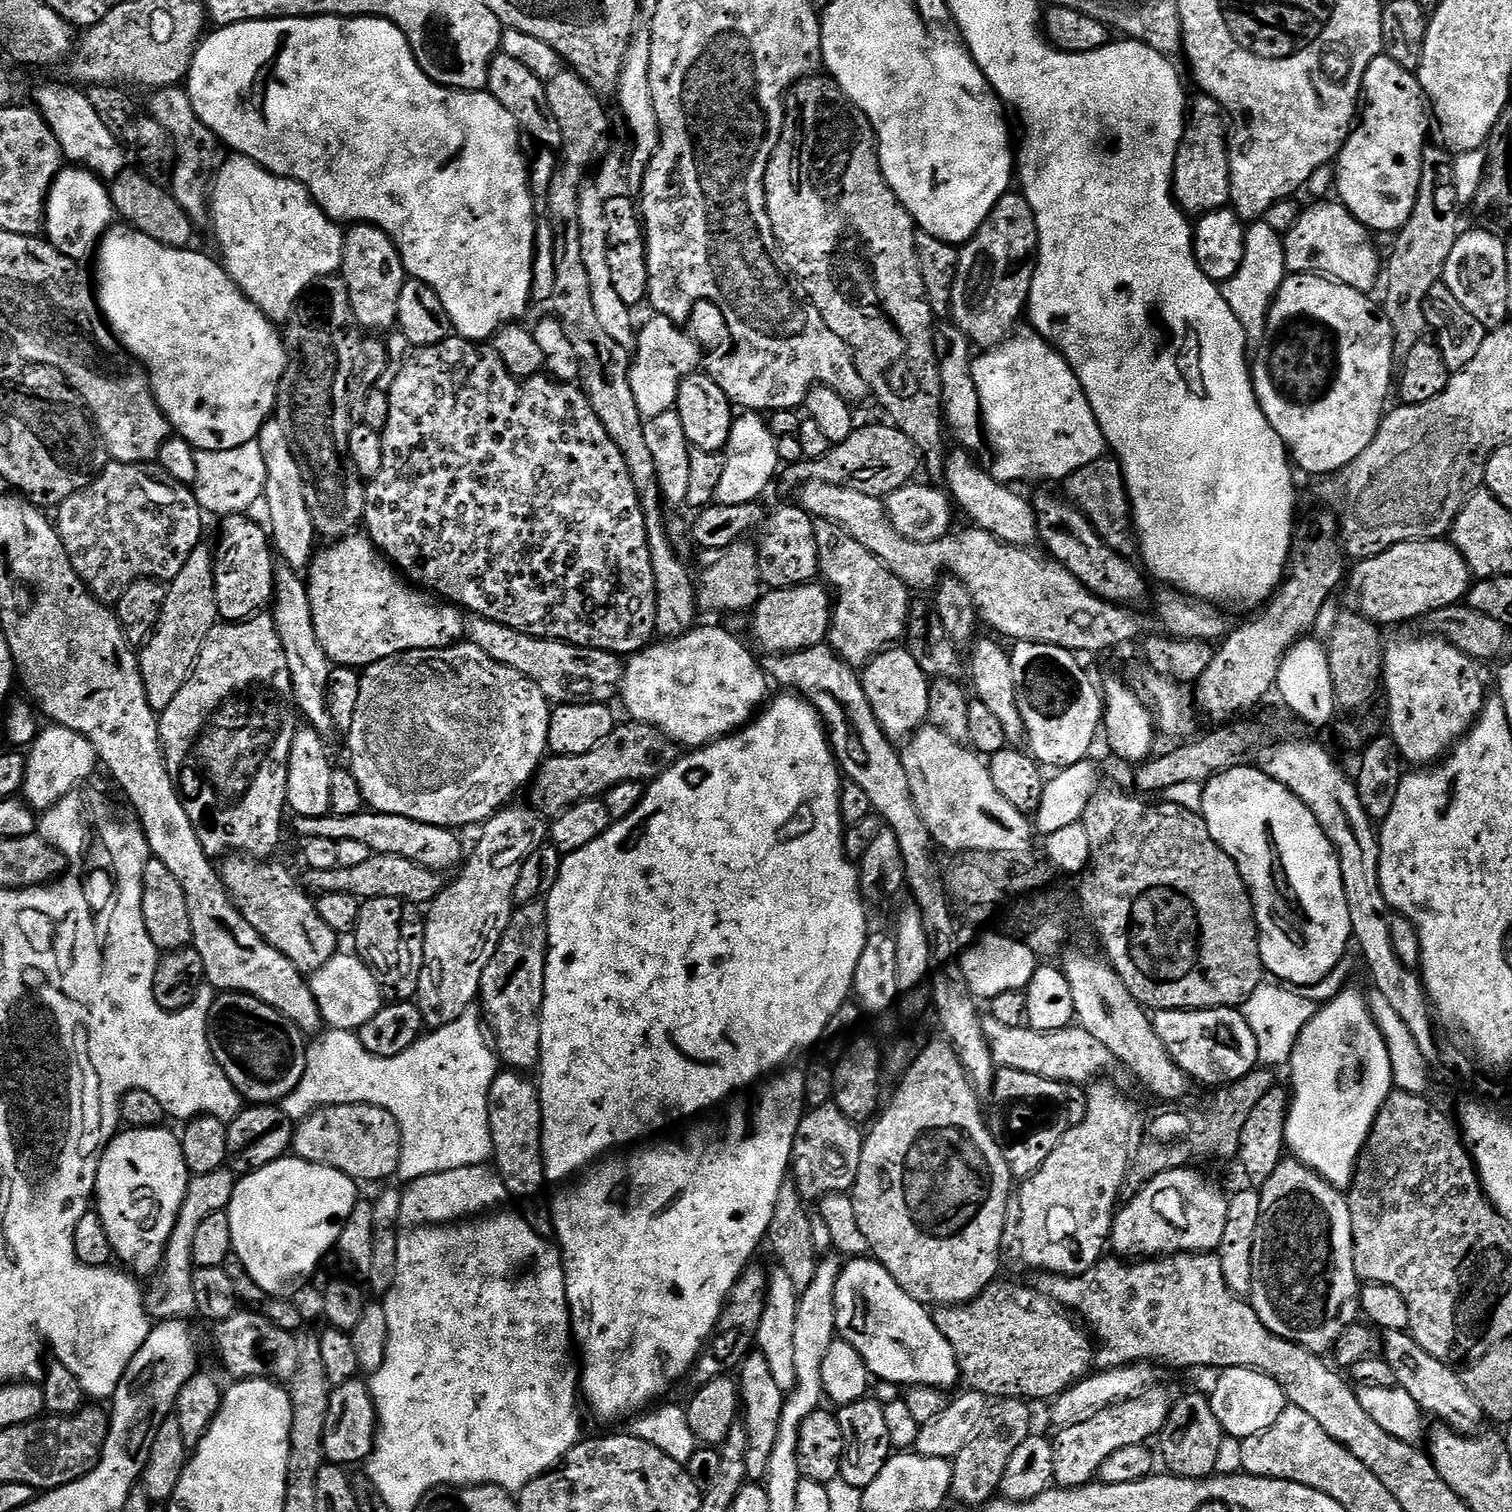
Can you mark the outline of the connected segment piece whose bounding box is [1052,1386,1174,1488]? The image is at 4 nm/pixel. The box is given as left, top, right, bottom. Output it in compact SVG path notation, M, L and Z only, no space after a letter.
M1153 1386L1141 1396L1133 1400L1127 1400L1121 1404L1102 1410L1102 1414L1094 1414L1090 1422L1080 1422L1078 1426L1059 1429L1052 1440L1054 1446L1054 1481L1061 1488L1082 1488L1093 1483L1100 1475L1100 1467L1112 1454L1122 1450L1122 1446L1134 1446L1135 1444L1148 1444L1152 1439L1159 1437L1160 1431L1168 1420L1168 1414L1172 1411L1174 1396L1171 1396L1161 1386Z

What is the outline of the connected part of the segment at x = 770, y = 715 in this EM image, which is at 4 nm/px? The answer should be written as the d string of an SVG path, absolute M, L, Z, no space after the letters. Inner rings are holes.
M780 694L780 695L784 695L784 696L780 696L780 697L778 697L778 698L777 698L777 700L776 700L776 701L774 701L774 700L775 700L775 699L773 699L773 700L772 700L772 701L771 701L771 703L769 703L769 704L768 704L768 705L767 705L767 707L765 707L765 708L764 708L764 709L763 709L763 711L761 711L761 712L760 712L760 713L759 713L759 715L757 715L757 716L756 716L756 717L755 717L755 719L753 719L753 720L752 720L752 721L751 721L751 723L749 723L749 724L748 724L748 725L747 725L747 727L745 727L745 728L744 728L744 729L743 729L743 730L737 730L737 731L735 731L735 732L733 732L733 733L732 733L732 735L731 735L731 736L722 736L722 737L720 737L720 739L719 739L719 740L713 740L713 741L712 741L712 743L711 743L711 744L706 744L706 745L704 745L704 747L702 747L702 748L697 748L697 749L695 749L695 750L692 750L692 751L689 751L689 752L688 752L688 753L687 753L687 754L684 754L684 755L681 755L681 757L680 757L680 759L679 759L679 760L675 760L675 762L674 762L674 763L672 763L672 765L671 765L671 766L670 766L670 770L666 770L666 771L665 771L665 772L664 772L664 773L662 773L662 775L661 775L661 776L660 776L660 777L658 777L658 778L657 778L657 779L656 779L656 780L653 780L653 781L651 781L651 783L649 783L649 784L648 784L648 785L647 785L647 787L645 787L645 788L648 788L648 789L646 789L646 790L645 790L645 792L644 792L644 797L642 797L642 798L641 798L641 800L640 800L640 805L638 805L638 806L637 806L637 808L636 808L636 809L634 809L634 810L633 810L633 812L632 812L632 813L630 813L630 814L629 814L629 816L624 816L624 817L622 817L622 818L621 818L621 820L620 820L620 817L619 817L619 819L617 819L617 820L616 820L616 821L615 821L615 822L614 822L614 823L612 823L612 825L611 825L611 826L610 826L610 827L608 827L608 829L607 829L607 830L606 830L606 834L602 834L602 838L594 838L594 842L590 842L590 846L582 846L582 850L578 850L578 851L577 851L577 852L570 852L570 853L567 853L567 855L565 855L565 856L564 856L564 857L563 857L563 859L561 859L561 862L560 862L560 873L559 873L559 874L558 874L558 882L554 882L554 890L550 890L550 894L549 894L549 895L548 895L548 897L547 897L547 898L546 898L546 907L547 907L547 909L548 909L548 957L547 957L547 958L546 958L546 970L545 970L545 971L544 971L544 1001L543 1001L543 1002L542 1002L542 1010L541 1010L541 1011L540 1011L540 1062L539 1062L539 1065L538 1065L538 1073L539 1073L539 1072L540 1072L540 1080L539 1080L539 1079L538 1079L538 1087L539 1087L539 1090L540 1090L540 1105L541 1105L541 1106L542 1106L542 1118L543 1118L543 1119L544 1119L544 1121L543 1121L543 1122L542 1122L542 1152L543 1152L543 1160L544 1160L544 1178L545 1178L545 1181L547 1181L547 1183L548 1183L548 1184L549 1184L549 1185L550 1185L550 1192L551 1192L551 1188L552 1188L552 1204L551 1204L551 1203L550 1203L550 1211L551 1211L551 1216L552 1216L552 1224L553 1224L553 1226L554 1226L554 1228L555 1228L555 1235L554 1235L554 1240L555 1240L555 1243L556 1243L556 1244L557 1244L557 1245L558 1245L558 1248L559 1248L559 1251L560 1251L560 1252L561 1252L561 1253L562 1253L562 1259L563 1259L563 1262L564 1262L564 1277L565 1277L565 1278L566 1278L566 1298L567 1298L567 1299L568 1299L568 1309L569 1309L569 1310L570 1310L570 1314L571 1314L571 1315L572 1315L572 1334L573 1334L573 1337L574 1337L574 1344L575 1344L575 1347L576 1347L576 1348L577 1348L577 1349L578 1349L578 1352L579 1352L579 1355L580 1355L580 1356L581 1356L581 1357L582 1357L582 1371L581 1371L581 1374L580 1374L580 1388L581 1388L581 1389L582 1389L582 1396L583 1396L583 1399L584 1399L584 1400L585 1400L585 1401L586 1401L586 1404L587 1404L587 1407L588 1407L588 1404L589 1404L589 1406L590 1406L590 1407L592 1407L592 1412L593 1412L593 1414L594 1414L594 1415L596 1415L596 1416L597 1416L597 1418L598 1418L598 1419L600 1419L600 1420L620 1420L620 1419L622 1419L622 1418L623 1418L623 1416L628 1416L628 1417L627 1417L627 1418L632 1418L632 1417L635 1417L635 1416L636 1416L636 1415L637 1415L637 1414L640 1414L640 1413L643 1413L643 1412L644 1412L644 1411L645 1411L645 1409L647 1409L647 1408L648 1408L648 1407L649 1407L649 1405L651 1405L651 1404L648 1404L648 1403L650 1403L650 1402L651 1402L651 1400L656 1400L656 1401L654 1401L654 1402L660 1402L660 1401L663 1401L663 1400L664 1400L664 1399L665 1399L665 1397L667 1397L667 1396L664 1396L664 1395L666 1395L666 1394L667 1394L667 1392L668 1392L668 1391L670 1391L670 1390L671 1390L671 1388L672 1388L672 1387L674 1387L674 1386L675 1386L675 1384L676 1384L676 1383L678 1383L678 1382L679 1382L679 1380L680 1380L680 1379L682 1379L682 1378L683 1378L683 1376L684 1376L684 1375L685 1375L685 1376L684 1376L684 1379L685 1379L685 1377L687 1377L687 1376L688 1376L688 1375L689 1375L689 1373L691 1373L691 1372L692 1372L692 1371L693 1371L693 1369L695 1369L695 1366L696 1366L696 1361L697 1361L697 1360L699 1360L699 1359L700 1359L700 1357L701 1357L701 1355L702 1355L702 1353L703 1353L703 1352L704 1352L704 1351L705 1351L705 1348L706 1348L706 1342L708 1342L708 1341L711 1341L711 1339L712 1339L712 1337L713 1337L713 1335L714 1335L714 1333L715 1333L715 1330L716 1330L716 1324L717 1324L717 1322L719 1322L719 1320L720 1320L720 1315L721 1315L721 1314L722 1314L722 1313L723 1313L723 1312L724 1312L724 1306L725 1306L725 1304L727 1304L727 1303L728 1303L728 1296L729 1296L729 1294L730 1294L730 1293L731 1293L731 1292L732 1292L732 1291L733 1291L733 1290L734 1290L734 1286L735 1286L735 1285L736 1285L736 1283L737 1283L737 1282L738 1282L738 1278L739 1278L739 1277L740 1277L740 1275L741 1275L741 1274L743 1274L743 1273L744 1273L744 1270L745 1270L745 1268L747 1268L747 1267L749 1267L749 1265L751 1265L751 1264L752 1264L752 1263L753 1263L753 1260L752 1260L752 1255L754 1255L754 1254L755 1254L755 1252L756 1252L756 1251L758 1251L758 1250L759 1250L759 1248L760 1248L760 1243L761 1243L761 1246L762 1246L762 1245L763 1245L763 1244L764 1244L764 1243L765 1243L765 1240L766 1240L766 1237L767 1237L767 1235L768 1235L768 1227L769 1227L769 1226L770 1226L770 1224L771 1224L771 1219L772 1219L772 1218L773 1218L773 1217L774 1217L774 1210L775 1210L775 1206L776 1206L776 1203L777 1203L777 1202L778 1202L778 1194L779 1194L779 1191L780 1191L780 1190L782 1190L782 1186L783 1186L783 1185L784 1185L784 1183L785 1183L785 1181L787 1181L787 1180L788 1180L788 1179L789 1179L789 1176L790 1176L790 1165L791 1165L791 1163L792 1163L792 1147L793 1147L793 1146L794 1146L794 1138L795 1138L795 1137L796 1137L796 1135L797 1135L797 1134L798 1134L798 1126L799 1126L799 1125L800 1125L800 1119L801 1119L801 1118L802 1118L802 1117L803 1117L803 1116L804 1116L804 1113L805 1113L805 1111L806 1111L806 1105L805 1105L805 1102L804 1102L804 1074L805 1074L805 1069L804 1069L804 1068L803 1068L803 1067L801 1067L801 1068L800 1068L800 1059L802 1059L802 1058L803 1058L803 1056L804 1056L804 1055L806 1055L806 1054L807 1054L807 1052L808 1052L808 1051L810 1051L810 1050L811 1050L811 1048L813 1048L813 1049L815 1049L815 1048L816 1048L816 1047L817 1047L817 1045L819 1045L819 1042L820 1042L820 1039L821 1039L821 1038L822 1038L822 1030L826 1030L826 1022L830 1022L830 1018L834 1018L834 1014L838 1014L838 1010L839 1010L839 1009L840 1009L840 1007L841 1007L841 1006L842 1006L842 1005L844 1005L844 1004L845 1004L845 1003L846 1003L846 1001L847 1001L847 1000L848 1000L848 999L849 999L849 996L850 996L850 993L851 993L851 992L852 992L852 979L853 979L853 978L854 978L854 974L855 974L855 973L856 973L856 971L857 971L857 970L858 970L858 962L859 962L859 961L860 961L860 959L861 959L861 958L862 958L862 950L863 950L863 949L864 949L864 947L865 947L865 946L866 946L866 942L867 942L867 941L868 941L868 937L869 937L869 935L870 935L870 927L869 927L869 928L868 928L868 912L867 912L867 910L868 910L868 911L869 911L869 909L868 909L868 908L867 908L867 907L866 907L866 901L865 901L865 899L864 899L864 897L863 897L863 896L861 896L861 894L860 894L860 873L859 873L859 871L858 871L858 868L857 868L857 865L856 865L856 864L855 864L855 863L853 863L853 861L851 861L851 860L849 860L849 859L848 859L848 856L847 856L847 855L846 855L846 854L845 854L845 853L844 853L844 833L845 833L845 831L846 831L846 826L845 826L845 824L844 824L844 823L843 823L843 822L842 822L842 818L841 818L841 817L840 817L840 786L841 786L841 783L842 783L842 773L841 773L841 771L840 771L840 765L839 765L839 764L837 764L837 762L836 762L836 753L835 753L835 752L833 752L833 750L832 750L832 744L831 744L831 742L829 742L829 740L828 740L828 733L827 733L827 731L826 731L826 729L825 729L825 726L824 726L824 721L823 721L823 720L821 720L821 719L820 719L820 715L818 715L818 714L817 714L817 712L816 712L816 710L815 710L815 708L813 708L813 707L812 707L812 705L811 705L811 704L809 704L809 703L808 703L808 701L807 701L807 700L805 700L805 699L804 699L804 697L803 697L803 696L801 696L801 695L799 695L799 694Z

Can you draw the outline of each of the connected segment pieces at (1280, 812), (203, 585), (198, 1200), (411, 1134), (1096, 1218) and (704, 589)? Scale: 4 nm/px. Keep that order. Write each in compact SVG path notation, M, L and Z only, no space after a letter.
M1260 766L1228 769L1225 772L1220 772L1209 778L1208 782L1203 785L1202 791L1204 793L1200 796L1198 808L1204 821L1208 823L1210 838L1214 838L1214 842L1218 842L1218 846L1222 846L1222 850L1226 850L1226 854L1230 854L1230 858L1238 866L1244 884L1252 896L1252 906L1256 909L1256 925L1260 928L1260 953L1265 969L1271 975L1273 972L1277 976L1273 976L1277 981L1296 988L1305 988L1311 984L1322 982L1322 978L1329 976L1345 958L1348 944L1350 948L1352 940L1352 927L1350 926L1350 910L1346 907L1346 890L1342 890L1340 859L1336 856L1334 846L1326 838L1322 826L1318 826L1318 818L1314 818L1314 814L1310 814L1308 807L1289 788L1282 786L1282 782L1270 778Z
M201 542L191 552L181 573L169 583L158 626L138 654L147 702L157 714L164 712L165 708L170 706L175 695L195 671L201 648L210 630L215 628L219 621L215 553L213 547L207 544Z
M227 1166L220 1167L212 1173L196 1174L189 1179L186 1198L182 1202L182 1210L178 1210L178 1222L174 1222L174 1230L168 1239L168 1245L164 1251L164 1260L160 1268L147 1281L144 1292L144 1309L153 1321L182 1320L187 1321L188 1316L197 1315L194 1302L194 1282L192 1273L194 1265L194 1237L196 1231L202 1227L205 1218L210 1214L222 1212L227 1209L230 1198L234 1198L237 1173Z
M475 1007L465 1010L454 1022L421 1035L410 1050L394 1058L378 1058L370 1054L370 1050L362 1046L359 1035L346 1028L325 1031L316 1039L320 1038L308 1044L302 1082L298 1082L298 1086L294 1086L294 1090L290 1090L282 1101L284 1112L293 1122L305 1120L320 1108L343 1104L373 1104L394 1114L394 1122L398 1122L398 1130L402 1134L404 1151L398 1162L398 1176L404 1182L430 1174L442 1174L446 1170L479 1168L493 1159L488 1095L496 1079L498 1057L481 1013Z
M1104 1082L1087 1089L1089 1109L1082 1124L1069 1127L1041 1168L1018 1188L1020 1217L1015 1217L1014 1228L1016 1224L1020 1256L1044 1274L1086 1274L1110 1244L1112 1221L1118 1211L1116 1199L1125 1191L1128 1178L1128 1143L1136 1128L1136 1108L1110 1085L1100 1083Z
M741 538L734 544L721 548L706 548L699 554L700 572L698 568L698 604L708 612L744 612L755 609L762 595L760 588L760 568L762 572L762 556L747 539Z

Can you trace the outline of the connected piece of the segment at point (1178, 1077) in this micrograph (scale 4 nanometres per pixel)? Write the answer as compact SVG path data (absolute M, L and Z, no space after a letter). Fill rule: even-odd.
M1074 948L1067 949L1062 956L1062 971L1064 973L1065 983L1070 986L1071 997L1075 1004L1075 1017L1079 1025L1087 1030L1088 1034L1093 1035L1102 1045L1110 1050L1113 1059L1120 1065L1124 1064L1154 1095L1160 1100L1174 1100L1170 1102L1180 1102L1185 1099L1191 1088L1194 1088L1193 1081L1177 1066L1170 1058L1169 1052L1162 1045L1161 1039L1158 1038L1153 1028L1151 1017L1140 1005L1133 995L1130 994L1129 988L1122 982L1120 976L1114 971L1110 964L1103 959L1098 960L1096 957Z

